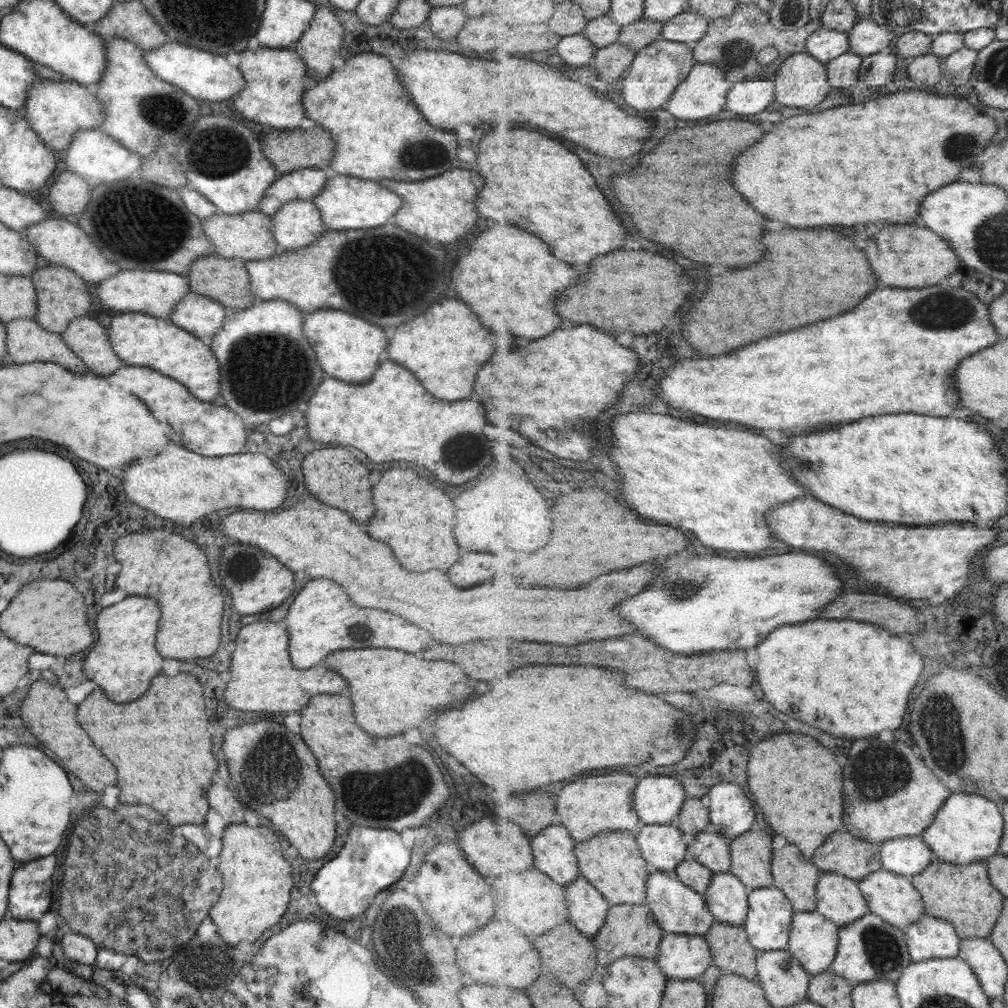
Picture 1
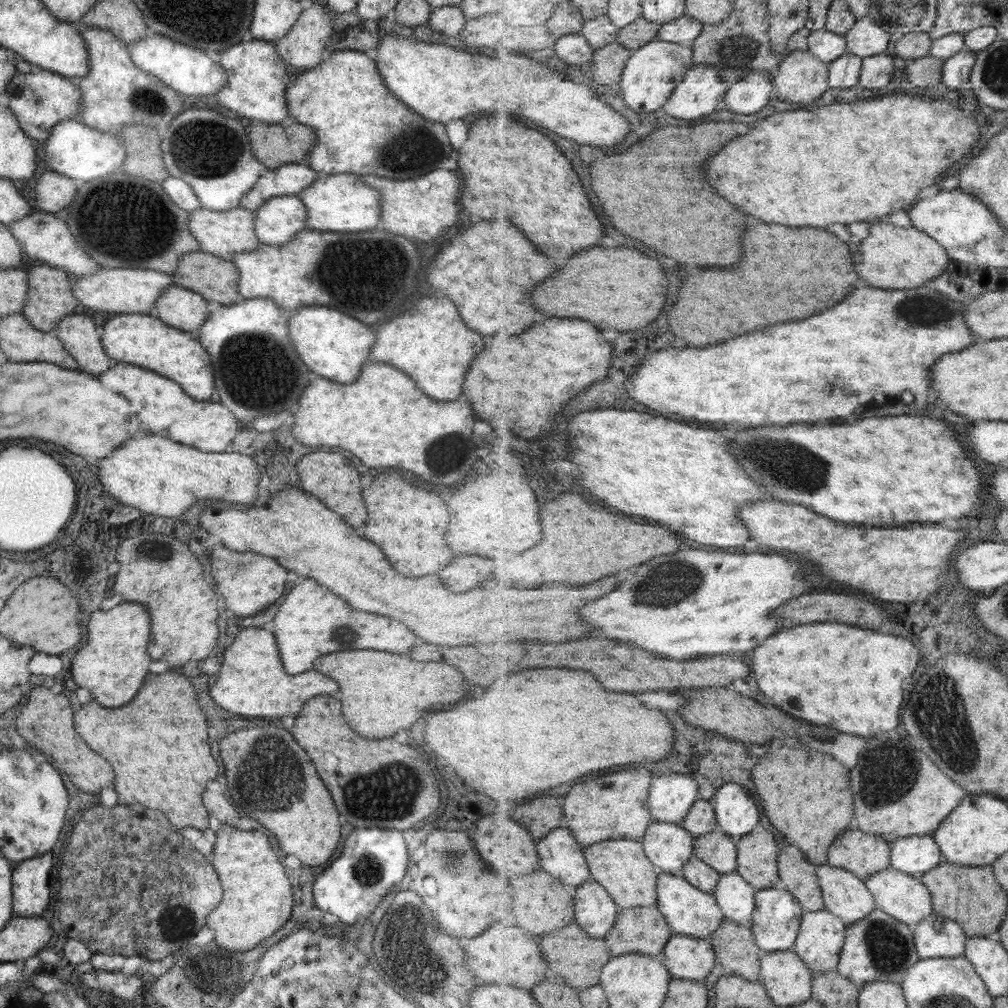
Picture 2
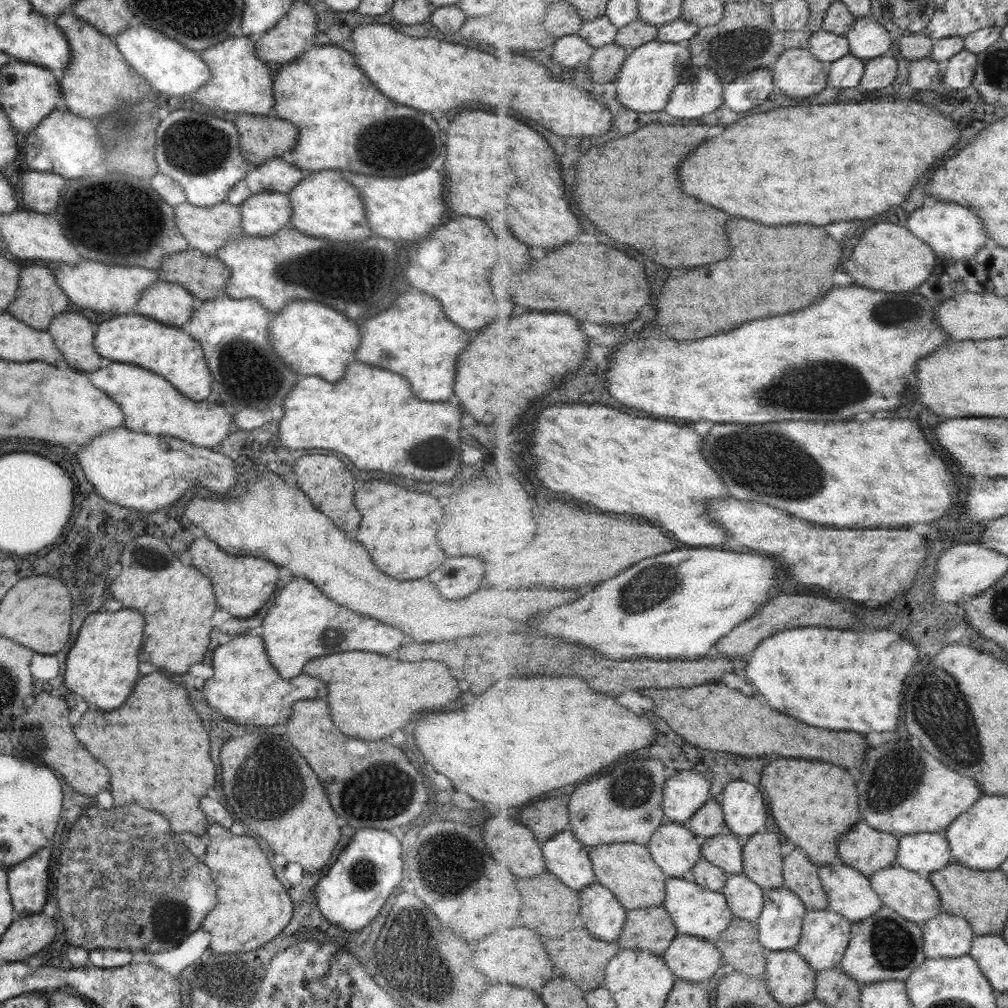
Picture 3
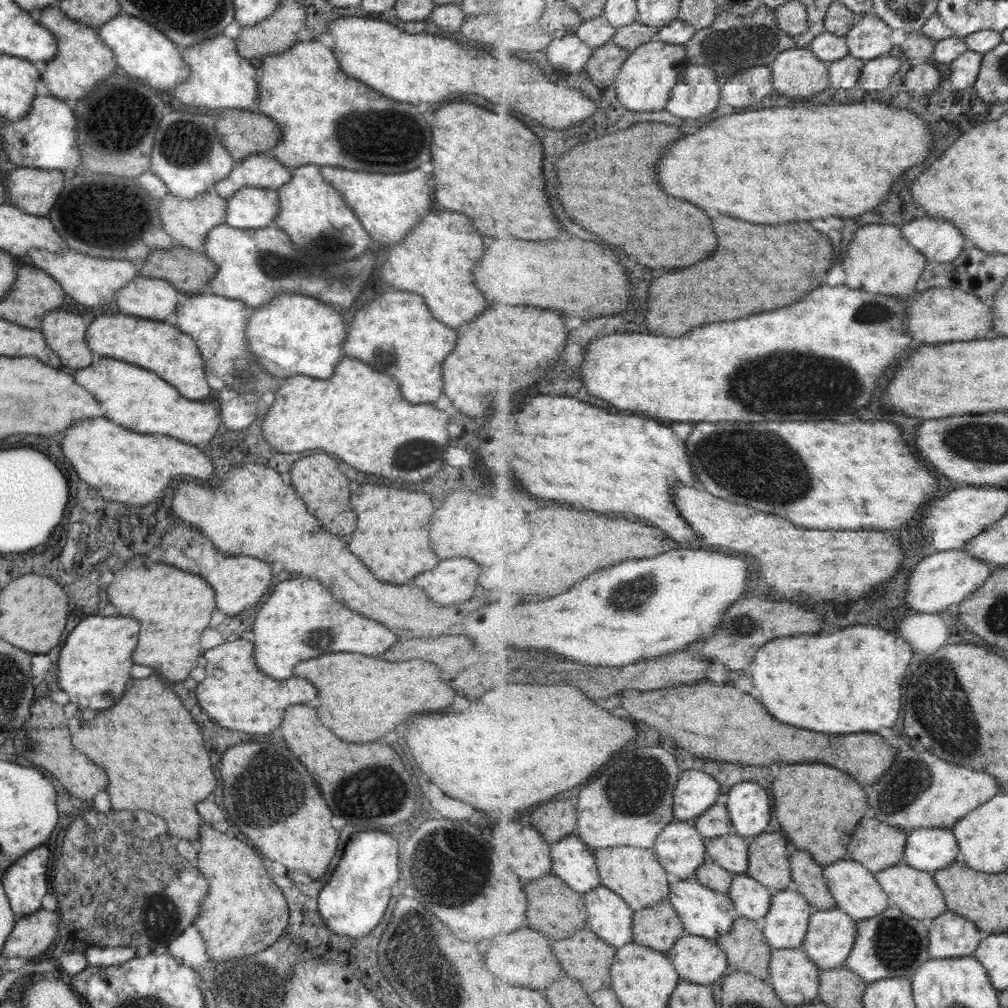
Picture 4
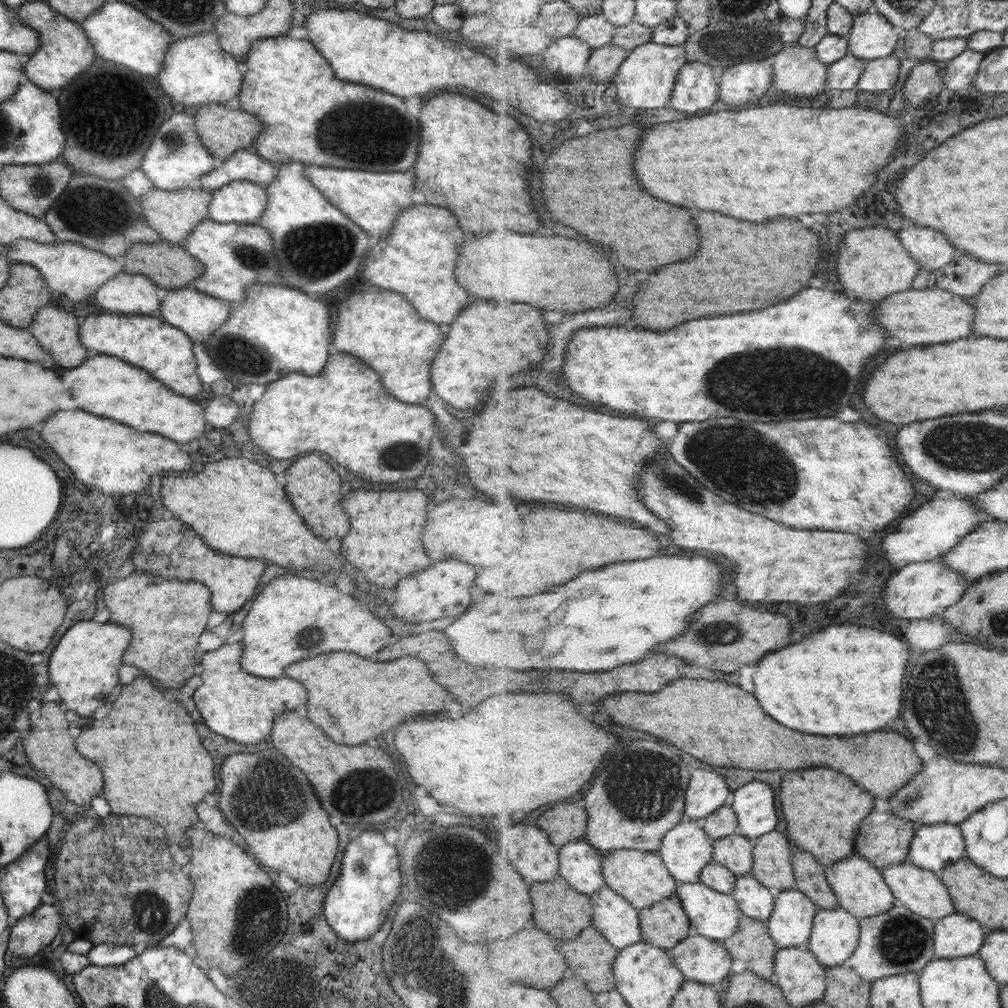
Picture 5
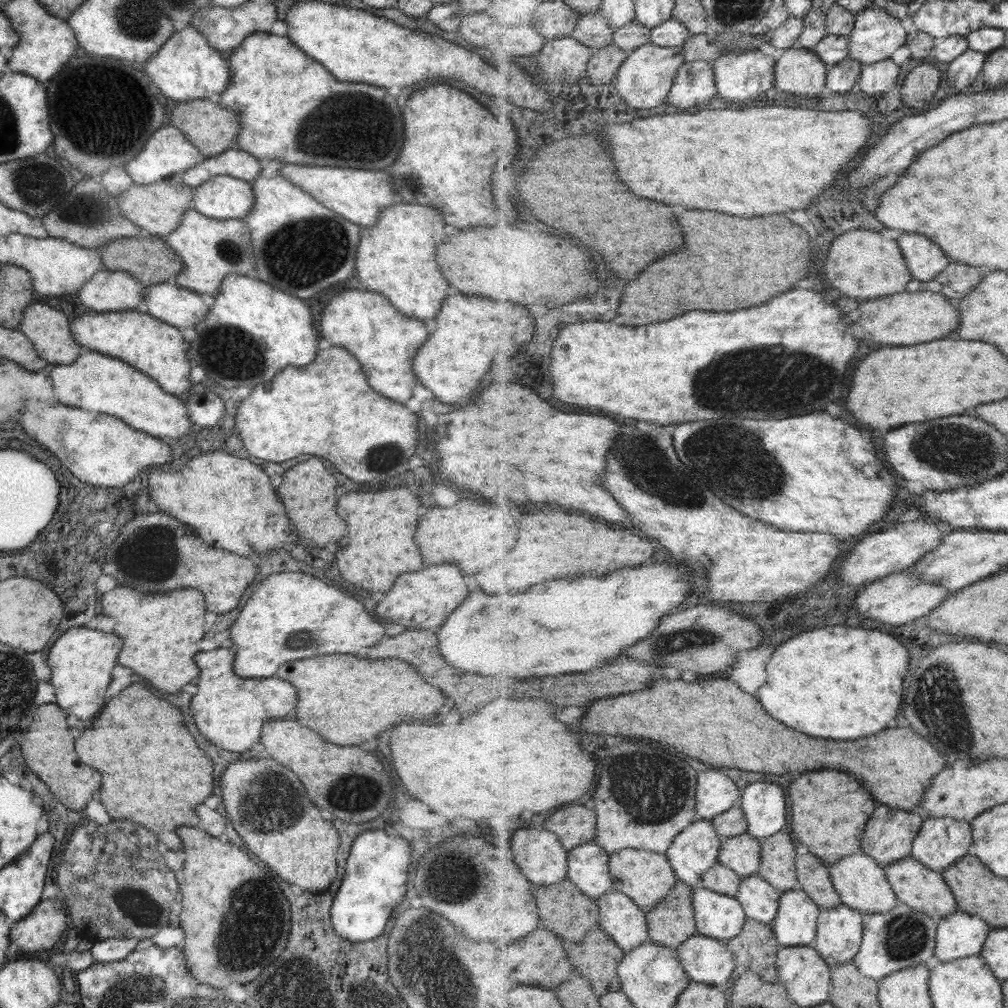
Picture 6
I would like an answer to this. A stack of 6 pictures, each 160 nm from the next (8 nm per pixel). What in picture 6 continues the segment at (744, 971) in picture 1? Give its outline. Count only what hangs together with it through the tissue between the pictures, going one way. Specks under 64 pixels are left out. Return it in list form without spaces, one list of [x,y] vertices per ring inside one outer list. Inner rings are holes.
[[[748,917],[741,934],[727,940],[726,944],[736,955],[739,965],[743,964],[747,970],[760,974],[767,982],[777,982],[778,953],[783,946],[776,938],[773,924]]]

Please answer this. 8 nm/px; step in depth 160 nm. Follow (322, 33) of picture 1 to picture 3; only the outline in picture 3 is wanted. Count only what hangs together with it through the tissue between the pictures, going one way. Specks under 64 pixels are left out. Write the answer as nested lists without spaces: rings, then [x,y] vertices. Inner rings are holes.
[[[293,2],[289,12],[279,19],[279,22],[265,34],[254,38],[256,57],[263,62],[279,62],[286,64],[295,62],[308,47],[315,44],[316,16],[307,4]]]

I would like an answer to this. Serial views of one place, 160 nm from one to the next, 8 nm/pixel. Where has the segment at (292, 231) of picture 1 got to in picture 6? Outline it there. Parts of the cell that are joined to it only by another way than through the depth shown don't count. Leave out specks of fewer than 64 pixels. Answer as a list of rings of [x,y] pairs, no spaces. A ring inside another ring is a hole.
[[[219,175],[194,189],[191,204],[207,218],[243,219],[252,209],[253,194],[251,182]]]

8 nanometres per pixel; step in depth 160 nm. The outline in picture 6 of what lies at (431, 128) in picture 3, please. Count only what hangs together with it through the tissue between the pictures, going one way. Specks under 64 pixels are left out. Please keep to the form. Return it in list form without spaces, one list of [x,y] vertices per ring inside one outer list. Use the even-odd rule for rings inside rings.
[[[253,33],[232,51],[230,81],[219,94],[218,104],[232,110],[238,116],[240,131],[236,146],[260,161],[280,161],[284,164],[305,166],[341,166],[383,170],[391,166],[401,152],[403,122],[401,110],[385,90],[353,82],[335,82],[333,76],[316,60],[299,50],[287,36],[269,33]]]

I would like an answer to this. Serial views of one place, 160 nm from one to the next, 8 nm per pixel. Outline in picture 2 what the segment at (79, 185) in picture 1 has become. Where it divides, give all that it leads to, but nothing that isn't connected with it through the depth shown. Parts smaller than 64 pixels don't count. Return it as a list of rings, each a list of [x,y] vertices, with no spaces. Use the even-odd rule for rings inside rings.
[[[44,172],[35,181],[35,208],[43,212],[59,212],[73,200],[73,194],[73,180],[55,172]]]

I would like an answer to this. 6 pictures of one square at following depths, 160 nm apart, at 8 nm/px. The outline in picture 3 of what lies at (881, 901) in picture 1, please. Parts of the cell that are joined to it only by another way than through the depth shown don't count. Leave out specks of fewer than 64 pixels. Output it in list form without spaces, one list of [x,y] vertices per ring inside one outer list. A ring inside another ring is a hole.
[[[896,865],[881,869],[869,877],[884,904],[910,919],[911,922],[922,925],[924,921],[943,912],[940,891],[936,889],[928,875]]]

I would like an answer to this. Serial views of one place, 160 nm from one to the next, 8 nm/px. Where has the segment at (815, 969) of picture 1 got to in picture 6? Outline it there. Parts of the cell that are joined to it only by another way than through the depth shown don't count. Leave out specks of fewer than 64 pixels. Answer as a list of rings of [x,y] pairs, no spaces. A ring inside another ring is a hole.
[[[844,902],[835,908],[820,909],[816,941],[811,942],[811,947],[833,968],[837,965],[850,963],[854,960],[864,941],[864,915],[861,910],[847,906]]]

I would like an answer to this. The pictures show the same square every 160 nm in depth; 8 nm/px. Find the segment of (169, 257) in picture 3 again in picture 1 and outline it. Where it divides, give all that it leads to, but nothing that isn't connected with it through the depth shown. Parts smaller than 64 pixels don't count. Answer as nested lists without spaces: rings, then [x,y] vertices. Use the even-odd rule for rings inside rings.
[[[210,254],[201,256],[191,263],[187,278],[190,292],[209,297],[228,311],[245,310],[256,301],[255,296],[250,291],[250,278],[246,271],[245,262],[241,259],[227,259]]]

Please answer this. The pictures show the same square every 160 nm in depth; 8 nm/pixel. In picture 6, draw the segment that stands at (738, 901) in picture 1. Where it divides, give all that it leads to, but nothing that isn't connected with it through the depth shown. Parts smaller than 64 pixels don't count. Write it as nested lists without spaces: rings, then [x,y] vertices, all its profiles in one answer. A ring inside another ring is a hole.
[[[759,874],[744,877],[737,899],[749,917],[765,924],[773,924],[780,910],[782,892]]]

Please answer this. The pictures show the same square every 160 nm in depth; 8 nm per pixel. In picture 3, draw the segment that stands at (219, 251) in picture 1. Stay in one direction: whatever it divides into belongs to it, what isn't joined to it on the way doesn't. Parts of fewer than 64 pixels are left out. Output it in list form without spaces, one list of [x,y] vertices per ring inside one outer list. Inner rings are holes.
[[[225,202],[215,206],[191,206],[187,203],[171,208],[174,214],[174,226],[186,240],[189,249],[196,252],[202,252],[210,256],[215,255],[216,250],[225,246],[226,242],[239,239],[242,236],[242,228],[239,224],[241,213],[238,206],[233,206]]]

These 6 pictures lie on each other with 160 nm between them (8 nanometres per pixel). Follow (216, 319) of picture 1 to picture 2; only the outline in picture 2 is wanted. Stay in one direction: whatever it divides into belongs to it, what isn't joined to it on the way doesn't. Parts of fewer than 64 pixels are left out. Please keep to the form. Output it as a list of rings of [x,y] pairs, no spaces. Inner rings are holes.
[[[171,284],[156,298],[151,315],[167,326],[190,333],[206,321],[211,306],[200,294]]]

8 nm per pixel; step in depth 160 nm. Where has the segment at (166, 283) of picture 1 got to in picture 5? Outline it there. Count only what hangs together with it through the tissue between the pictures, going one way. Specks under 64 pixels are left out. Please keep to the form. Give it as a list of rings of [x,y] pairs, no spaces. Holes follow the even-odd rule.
[[[19,239],[7,247],[6,259],[10,264],[21,263],[33,266],[41,273],[51,290],[66,294],[69,300],[75,300],[75,302],[86,300],[91,302],[95,291],[103,286],[104,282],[123,271],[119,259],[105,256],[72,242],[57,241],[53,244],[41,244],[32,240]]]

